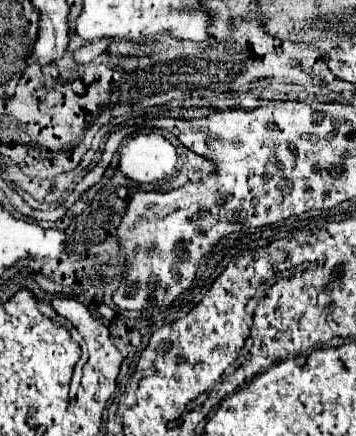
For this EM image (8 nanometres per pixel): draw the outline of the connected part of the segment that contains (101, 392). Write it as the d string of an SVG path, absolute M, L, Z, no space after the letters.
M63 298L53 299L50 302L53 309L59 316L69 320L83 337L83 340L87 342L87 348L89 348L89 360L87 364L83 366L83 380L81 380L81 386L79 386L79 392L77 392L77 400L73 406L89 406L89 408L105 408L105 402L113 396L115 392L115 380L119 376L119 368L121 368L121 362L123 362L123 356L121 352L115 348L115 344L111 342L109 338L109 330L105 324L101 324L99 320L95 320L91 316L91 312L83 306L83 304L75 299Z

